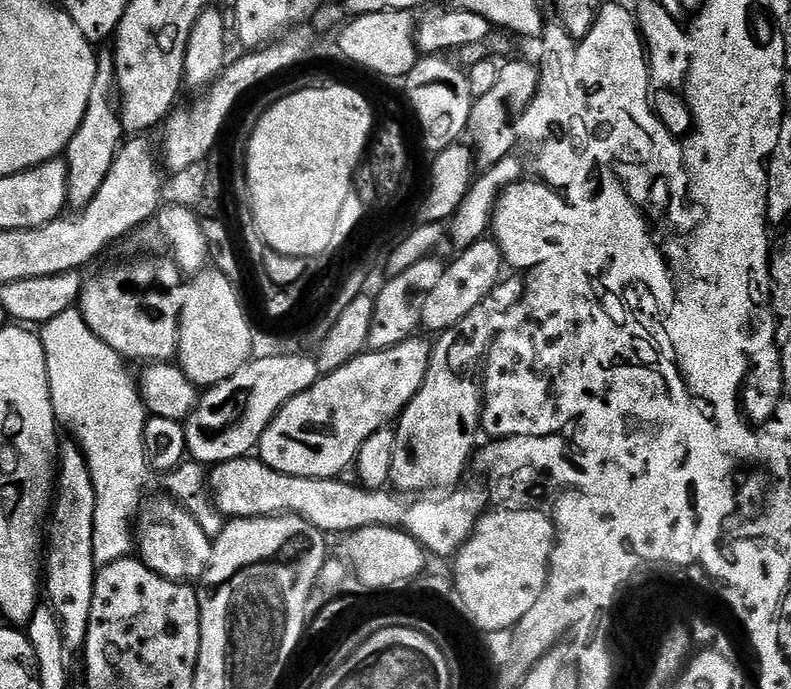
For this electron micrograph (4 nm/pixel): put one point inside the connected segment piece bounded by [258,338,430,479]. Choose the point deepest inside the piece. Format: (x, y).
(315, 434)

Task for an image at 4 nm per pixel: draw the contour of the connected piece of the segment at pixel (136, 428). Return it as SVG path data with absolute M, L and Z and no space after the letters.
M65 314L62 316L56 316L54 319L48 321L43 325L38 332L42 346L44 347L44 354L46 356L46 366L48 367L48 389L52 395L52 408L55 411L60 408L60 412L64 412L64 416L72 416L72 423L68 428L74 424L80 424L80 432L84 432L84 438L82 440L88 440L88 448L92 448L92 461L88 464L88 468L95 468L96 476L92 480L99 480L99 485L96 488L98 499L96 501L96 517L94 518L94 526L96 527L94 533L94 539L96 541L96 558L100 562L111 562L113 560L123 560L129 555L128 552L131 548L134 548L134 530L132 534L132 528L128 523L132 520L132 515L140 508L140 495L144 492L144 479L147 478L148 472L150 473L150 465L144 454L144 426L146 423L146 409L144 401L140 398L137 385L128 377L128 372L125 361L122 357L115 352L110 346L106 346L106 342L99 340L95 334L88 329L88 324L85 323L83 316L79 314Z

